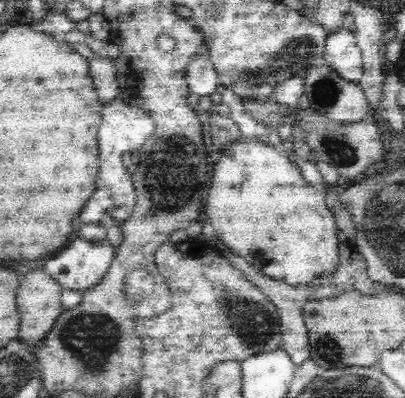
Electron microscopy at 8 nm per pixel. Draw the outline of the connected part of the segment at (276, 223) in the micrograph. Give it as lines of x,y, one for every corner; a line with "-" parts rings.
256,139
233,141
222,159
215,158
216,165
210,179
206,197
204,221
216,230
217,240
232,253
244,257
256,271
288,285
310,285
318,276
336,272
339,242
336,217
326,208
324,195
308,185
302,171
289,159
280,147

